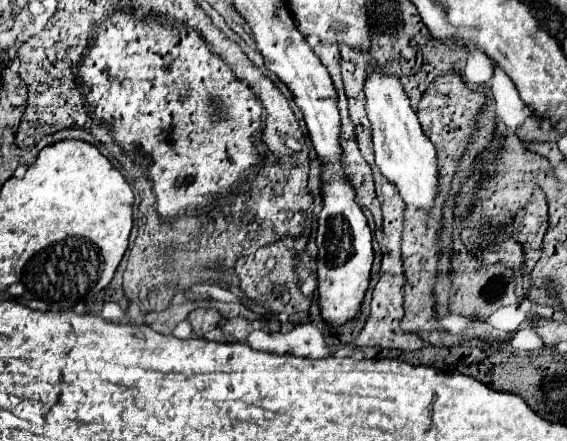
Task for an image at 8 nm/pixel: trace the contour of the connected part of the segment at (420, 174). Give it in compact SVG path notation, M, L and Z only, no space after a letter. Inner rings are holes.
M378 67L372 69L366 81L366 111L372 123L372 141L376 151L376 165L382 175L392 181L400 197L408 207L430 213L440 195L440 173L438 157L432 141L424 135L422 125L410 107L410 101L394 75L382 75Z

